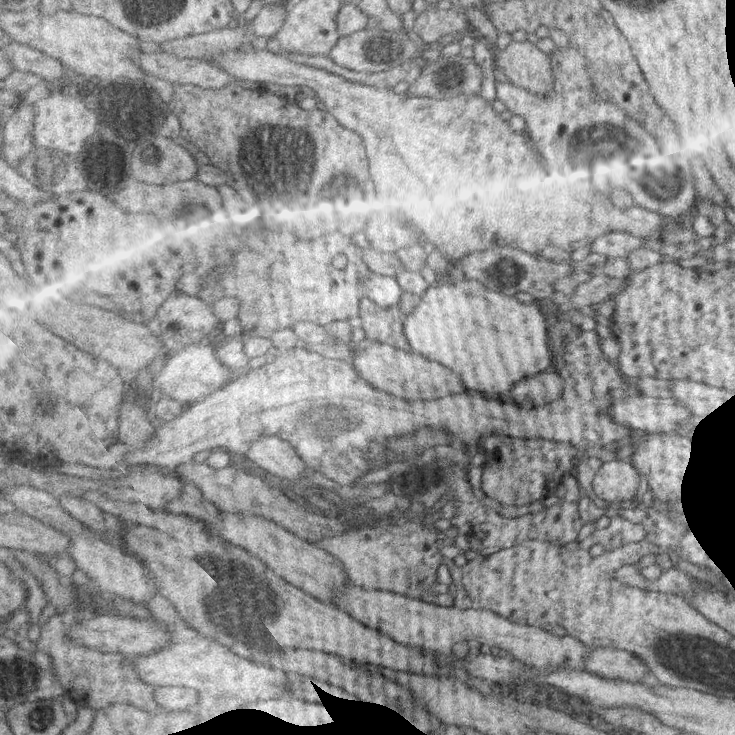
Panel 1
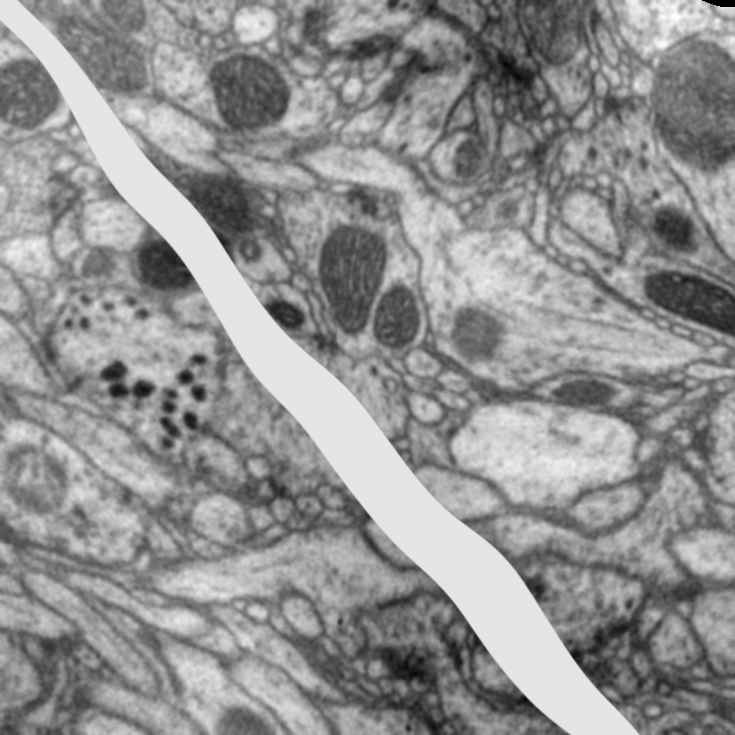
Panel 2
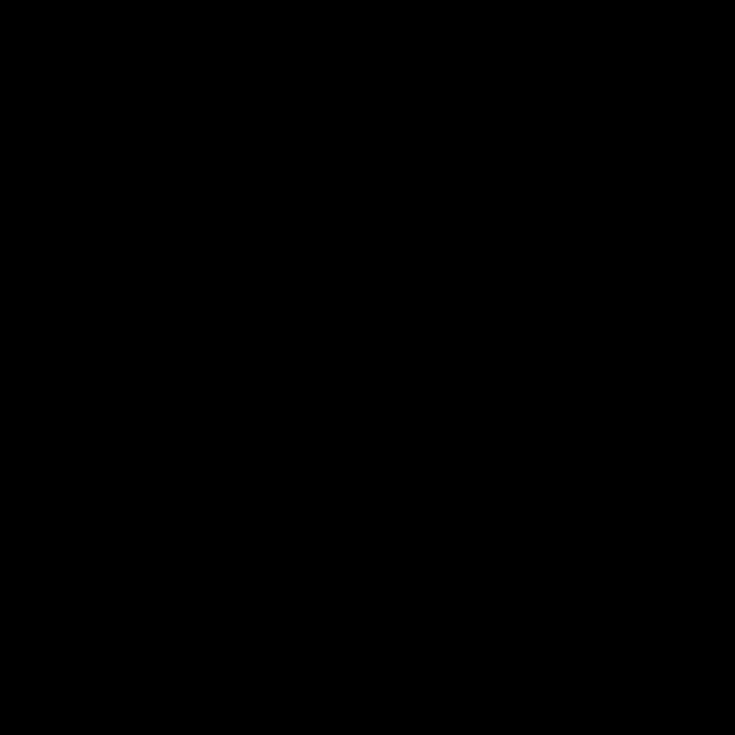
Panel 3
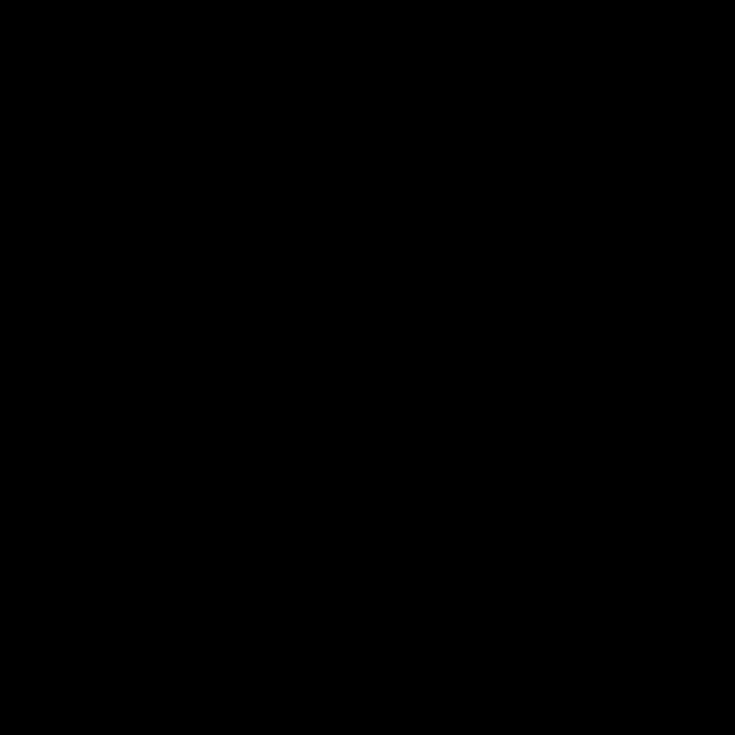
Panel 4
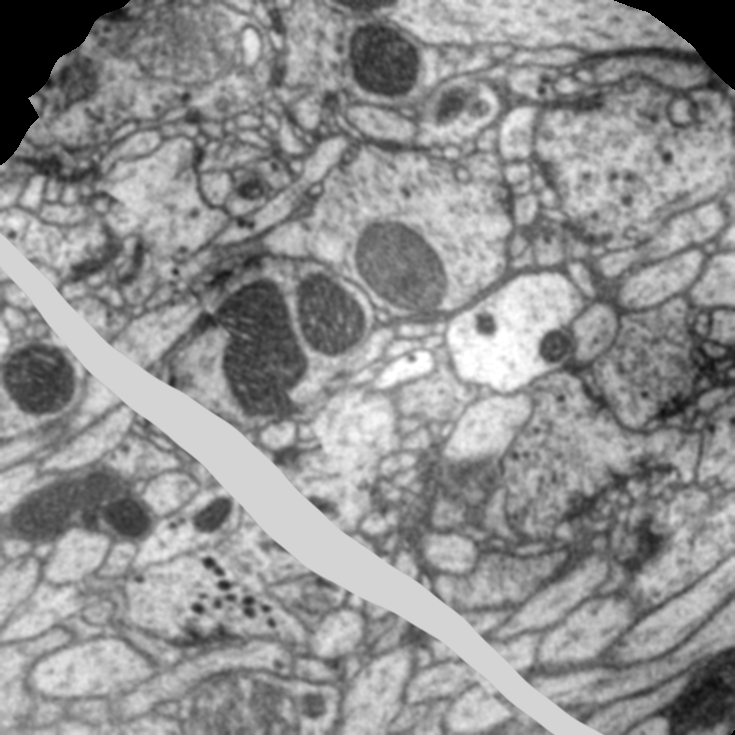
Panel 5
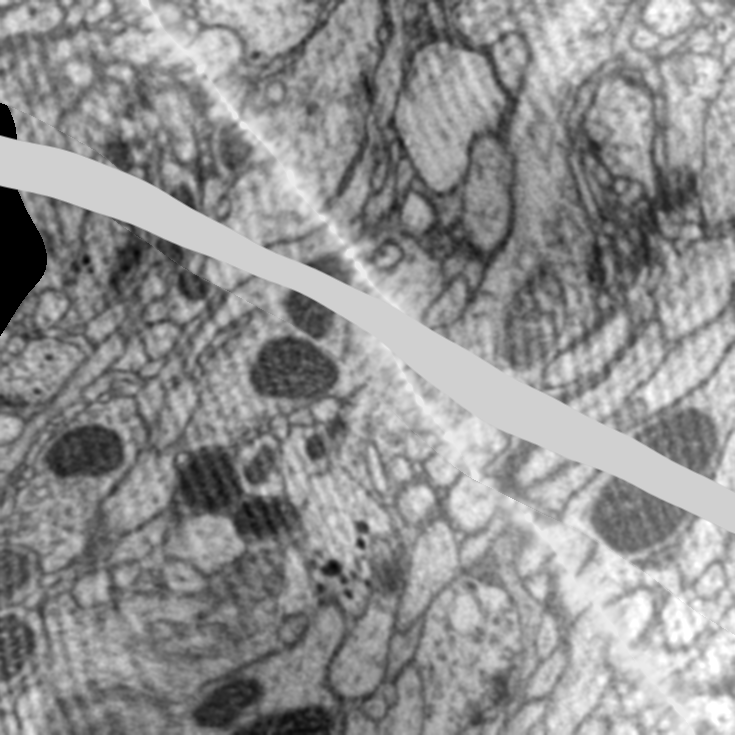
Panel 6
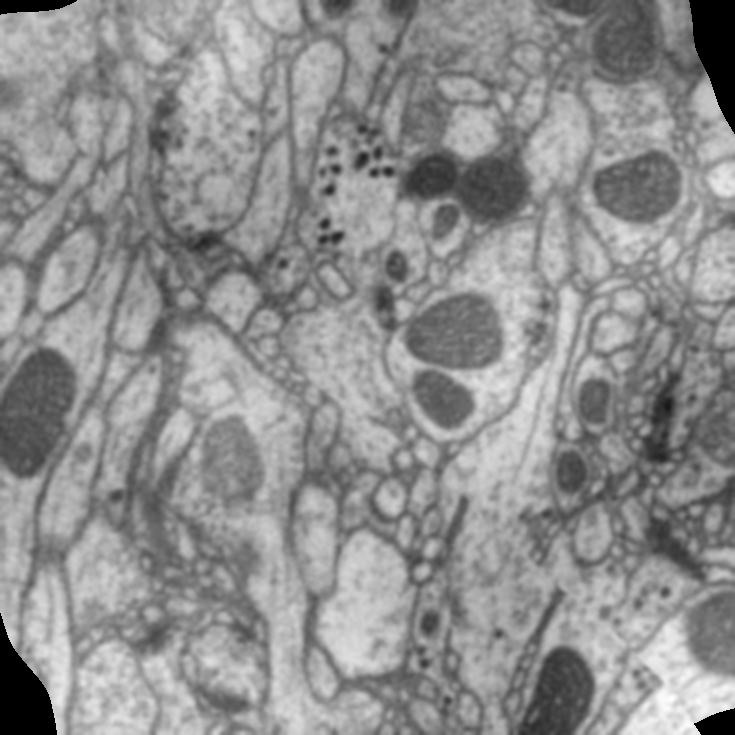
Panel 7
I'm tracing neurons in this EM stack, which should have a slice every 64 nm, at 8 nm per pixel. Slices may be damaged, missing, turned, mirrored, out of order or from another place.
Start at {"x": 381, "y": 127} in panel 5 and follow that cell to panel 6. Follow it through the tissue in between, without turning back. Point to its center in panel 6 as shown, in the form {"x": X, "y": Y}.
{"x": 220, "y": 49}

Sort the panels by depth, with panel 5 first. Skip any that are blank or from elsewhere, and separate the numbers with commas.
5, 2, 1, 7, 6

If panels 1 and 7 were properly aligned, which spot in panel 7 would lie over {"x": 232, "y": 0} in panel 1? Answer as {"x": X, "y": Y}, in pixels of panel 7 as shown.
{"x": 644, "y": 262}

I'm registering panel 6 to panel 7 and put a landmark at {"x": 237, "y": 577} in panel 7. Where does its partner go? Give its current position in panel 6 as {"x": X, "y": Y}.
{"x": 577, "y": 212}

